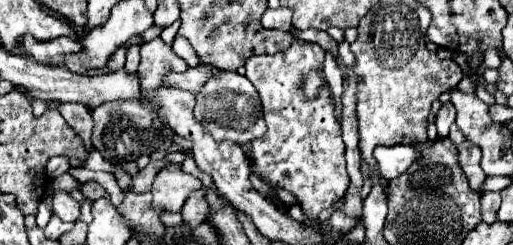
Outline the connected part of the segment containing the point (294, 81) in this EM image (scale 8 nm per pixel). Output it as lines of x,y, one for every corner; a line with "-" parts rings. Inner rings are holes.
295,39
293,45
275,55
257,55
247,59
247,79
261,95
263,115
267,121
267,133
251,143
253,171
267,181
291,191
297,197
307,219
315,221
317,215
339,201
347,193
349,177
345,169
345,145
341,129
335,119
335,105
329,87
325,85
321,95
313,101
303,97
303,79
311,69
323,69
325,51
307,41

